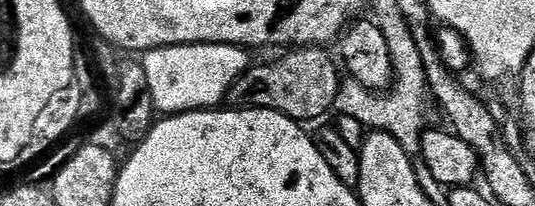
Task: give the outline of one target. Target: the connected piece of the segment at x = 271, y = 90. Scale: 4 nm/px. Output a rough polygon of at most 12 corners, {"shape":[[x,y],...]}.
{"shape":[[298,47],[251,68],[249,104],[296,122],[330,113],[339,58]]}

